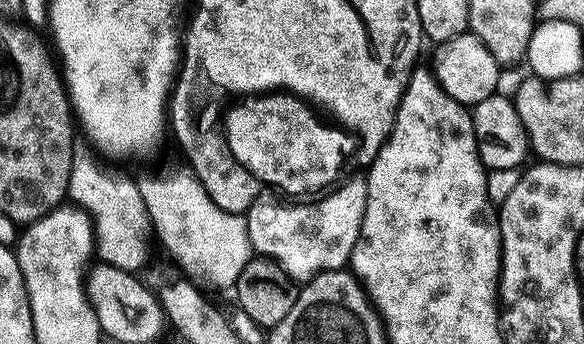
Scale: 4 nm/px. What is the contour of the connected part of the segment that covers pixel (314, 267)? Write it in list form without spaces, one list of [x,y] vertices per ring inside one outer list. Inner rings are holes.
[[[359,176],[338,186],[327,192],[332,194],[319,196],[324,198],[316,202],[300,201],[303,202],[300,206],[265,200],[254,202],[245,213],[252,251],[278,262],[296,280],[310,279],[325,270],[344,269],[351,261],[351,253],[361,232],[367,203],[367,180]]]

